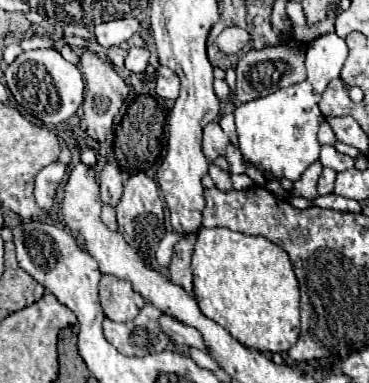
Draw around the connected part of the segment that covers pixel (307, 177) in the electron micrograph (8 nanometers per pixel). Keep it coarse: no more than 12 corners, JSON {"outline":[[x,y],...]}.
{"outline":[[319,160],[303,172],[291,194],[315,198],[315,184],[323,170]]}

